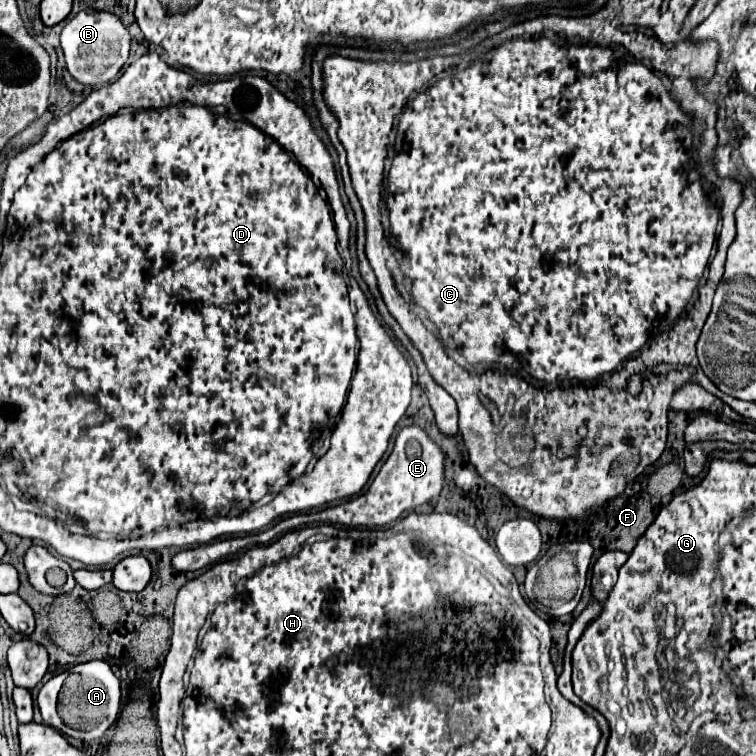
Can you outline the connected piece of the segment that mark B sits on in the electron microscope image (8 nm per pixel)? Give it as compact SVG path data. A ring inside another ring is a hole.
M80 11L64 25L60 43L64 49L66 67L70 75L84 85L100 87L114 81L120 69L124 67L130 51L130 33L122 27L122 21L108 11L98 11L98 13Z

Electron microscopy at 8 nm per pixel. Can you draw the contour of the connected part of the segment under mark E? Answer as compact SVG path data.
M408 425L400 429L400 433L396 435L394 449L390 457L384 461L370 489L360 497L354 497L350 501L344 501L340 505L334 505L316 513L316 521L322 521L322 523L330 521L330 523L340 523L348 527L388 525L396 521L404 511L412 511L442 493L446 483L444 461L446 461L446 455L430 437L426 437L426 431L418 425Z

